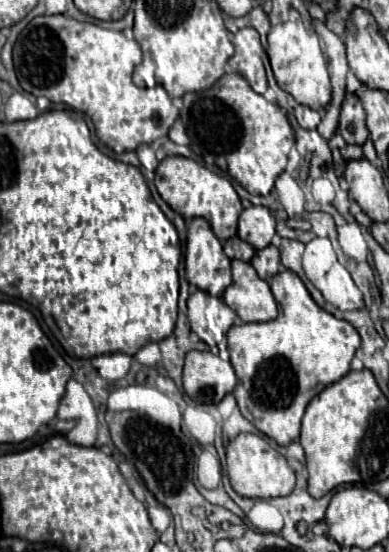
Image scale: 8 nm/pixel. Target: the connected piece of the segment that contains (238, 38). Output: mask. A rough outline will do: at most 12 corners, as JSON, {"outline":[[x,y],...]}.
{"outline":[[253,27],[233,35],[235,55],[229,65],[253,91],[267,91],[263,47]]}

